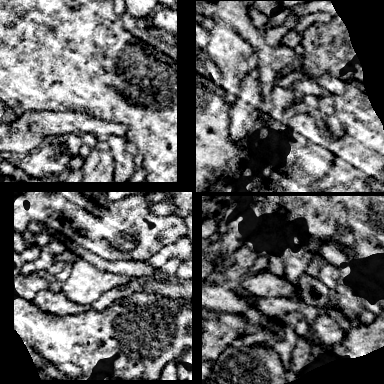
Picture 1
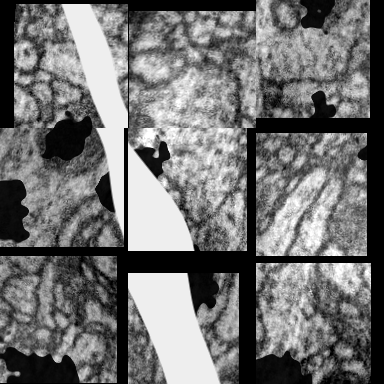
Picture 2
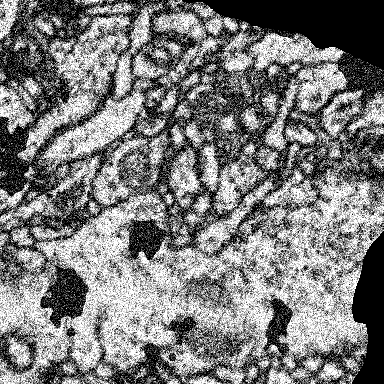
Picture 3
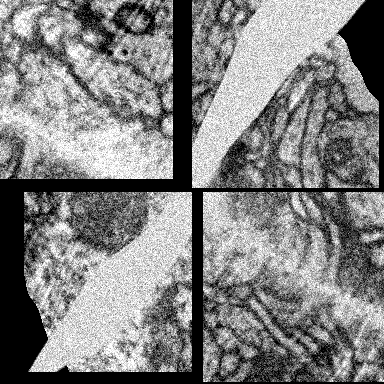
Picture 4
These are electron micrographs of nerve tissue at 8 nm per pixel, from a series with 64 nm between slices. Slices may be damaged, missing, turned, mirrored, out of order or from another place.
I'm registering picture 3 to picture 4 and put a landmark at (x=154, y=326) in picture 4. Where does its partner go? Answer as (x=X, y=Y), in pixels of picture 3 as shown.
(x=256, y=262)

